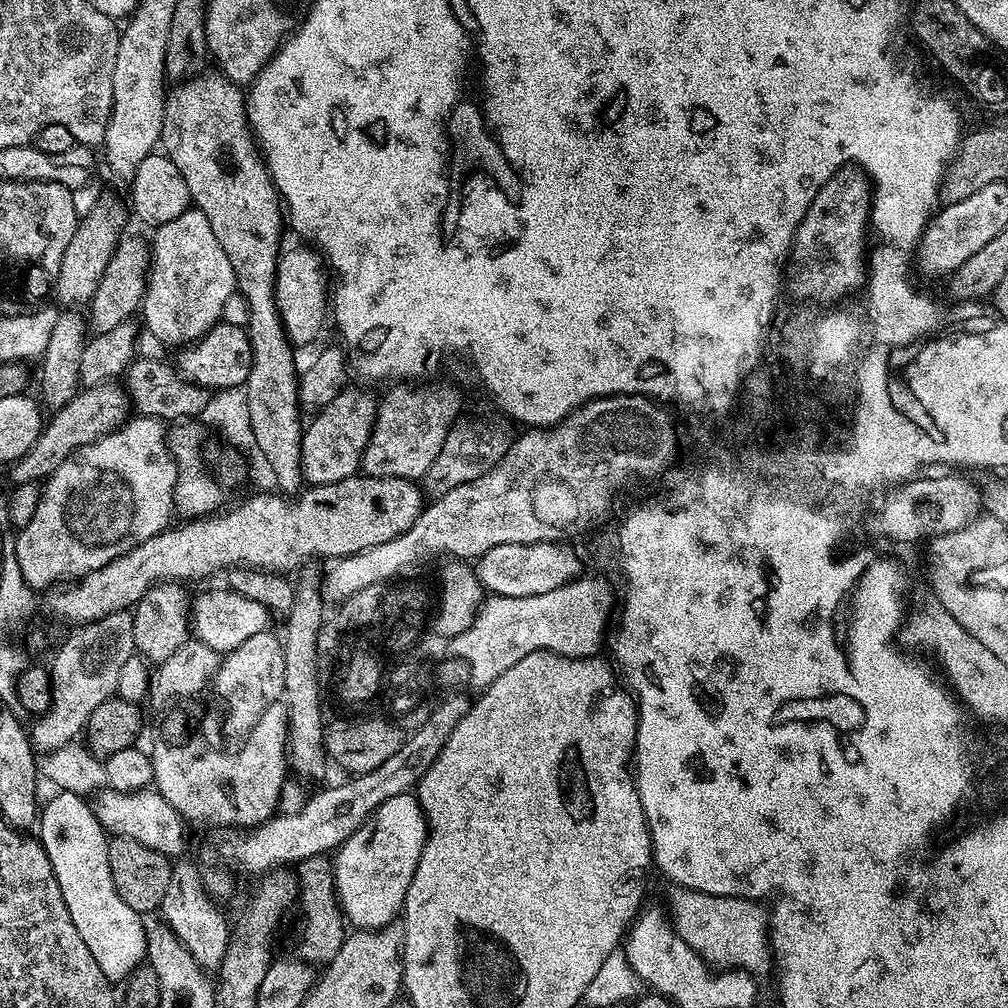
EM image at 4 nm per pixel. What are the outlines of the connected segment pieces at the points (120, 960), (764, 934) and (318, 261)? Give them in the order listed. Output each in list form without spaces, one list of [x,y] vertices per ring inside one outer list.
[[[57,791],[55,795],[45,808],[43,805],[38,816],[40,845],[50,858],[50,866],[54,866],[54,878],[58,878],[66,910],[70,910],[70,922],[74,922],[90,954],[94,954],[98,970],[109,982],[127,981],[128,975],[145,963],[148,954],[145,917],[130,910],[114,886],[108,857],[109,837],[98,822],[93,805],[73,792]]]
[[[673,887],[671,891],[667,911],[670,913],[670,923],[676,935],[685,940],[709,965],[720,970],[743,970],[756,978],[773,971],[774,961],[768,934],[769,913],[763,903],[744,900],[740,896],[711,896],[695,892],[693,888]]]
[[[312,246],[281,251],[276,262],[276,305],[293,345],[312,344],[330,312],[330,284],[324,281],[326,261]]]

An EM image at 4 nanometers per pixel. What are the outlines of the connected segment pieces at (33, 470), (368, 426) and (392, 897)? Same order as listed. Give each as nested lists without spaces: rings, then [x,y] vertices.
[[[105,382],[85,387],[72,401],[67,402],[66,406],[51,413],[34,446],[30,446],[28,453],[15,460],[7,469],[9,485],[43,481],[54,470],[58,470],[58,466],[62,466],[62,462],[66,462],[70,454],[74,454],[82,446],[90,446],[95,440],[100,440],[114,429],[121,428],[129,416],[128,394],[119,383]]]
[[[345,387],[343,392],[334,398],[326,407],[319,409],[312,421],[307,421],[300,437],[302,454],[300,455],[300,475],[303,483],[308,486],[318,484],[329,484],[330,482],[342,482],[342,478],[350,478],[361,471],[364,451],[368,445],[368,439],[372,433],[372,427],[376,421],[377,397],[370,393],[363,392],[360,388]]]
[[[403,792],[395,798],[382,802],[378,810],[346,842],[334,853],[332,865],[336,876],[336,897],[340,899],[340,911],[345,921],[356,930],[379,930],[388,927],[401,915],[404,899],[410,890],[410,878],[414,878],[414,870],[418,870],[418,862],[422,858],[422,846],[428,837],[428,820],[420,809],[420,801],[412,792]]]

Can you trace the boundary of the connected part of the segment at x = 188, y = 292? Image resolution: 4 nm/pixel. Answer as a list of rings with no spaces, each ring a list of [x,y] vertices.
[[[192,206],[189,207],[188,210],[180,215],[178,215],[178,218],[174,218],[173,221],[166,222],[164,225],[157,227],[155,229],[154,234],[156,234],[156,237],[151,237],[150,240],[150,247],[152,250],[152,267],[148,270],[148,288],[146,291],[144,291],[144,302],[142,305],[142,316],[144,312],[144,324],[146,327],[148,327],[148,332],[150,335],[153,336],[156,340],[161,340],[164,344],[176,344],[175,346],[187,346],[197,340],[200,340],[202,337],[205,336],[209,332],[210,329],[213,328],[214,325],[221,323],[221,316],[223,314],[223,306],[226,303],[226,300],[230,298],[230,296],[236,292],[236,279],[234,278],[234,266],[230,266],[230,258],[226,258],[226,250],[222,250],[222,246],[218,246],[218,238],[214,238],[214,230],[210,230],[210,222],[206,222],[206,214],[202,214],[199,210],[199,208]]]

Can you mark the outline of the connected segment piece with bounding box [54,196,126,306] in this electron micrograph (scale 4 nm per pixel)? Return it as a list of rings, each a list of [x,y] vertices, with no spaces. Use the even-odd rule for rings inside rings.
[[[112,196],[102,197],[85,216],[83,213],[70,246],[66,246],[66,254],[62,254],[62,266],[54,285],[54,296],[66,304],[64,306],[87,305],[91,301],[94,290],[125,232],[124,208]]]

